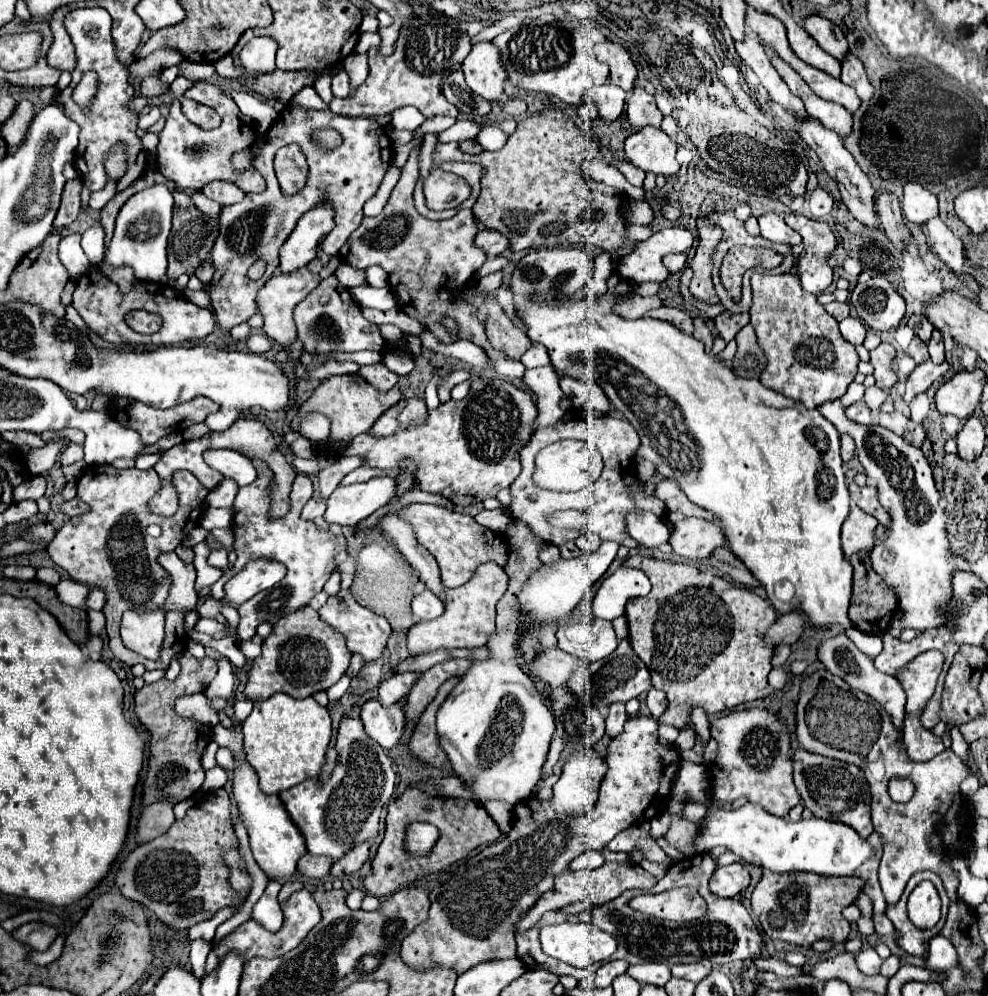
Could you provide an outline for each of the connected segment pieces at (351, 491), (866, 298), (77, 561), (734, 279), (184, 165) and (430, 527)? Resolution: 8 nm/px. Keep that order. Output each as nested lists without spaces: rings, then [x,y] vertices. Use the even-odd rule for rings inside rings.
[[[376,476],[368,482],[338,486],[330,498],[324,520],[340,526],[356,526],[378,508],[386,506],[396,492],[396,482],[388,476]]]
[[[870,278],[866,284],[856,284],[852,292],[852,306],[868,328],[886,332],[900,324],[906,304],[888,280]]]
[[[112,464],[88,466],[78,480],[76,496],[88,506],[88,512],[70,518],[48,544],[50,558],[62,566],[70,577],[90,586],[100,586],[106,594],[106,632],[112,654],[124,664],[136,664],[136,654],[122,644],[118,626],[122,612],[128,608],[160,608],[170,590],[170,576],[158,566],[158,554],[174,550],[182,538],[200,524],[206,510],[208,490],[188,470],[174,472],[174,486],[178,490],[180,508],[174,516],[162,518],[148,510],[148,500],[158,492],[160,478],[150,470],[126,468],[118,470]]]
[[[734,246],[722,260],[720,266],[720,282],[728,290],[734,302],[740,302],[740,282],[742,274],[750,268],[772,270],[782,262],[782,256],[768,248],[748,248],[748,246]]]
[[[196,82],[190,90],[186,90],[184,94],[190,100],[196,100],[200,104],[206,104],[210,108],[214,108],[220,118],[222,118],[222,126],[214,128],[214,130],[202,130],[196,124],[192,124],[184,114],[182,114],[182,106],[178,100],[172,102],[170,106],[170,114],[166,120],[164,130],[160,132],[160,150],[158,150],[158,170],[168,178],[174,180],[180,188],[190,188],[190,190],[202,190],[208,182],[214,180],[228,180],[238,184],[244,192],[264,192],[266,190],[266,180],[260,176],[256,170],[246,170],[244,174],[236,174],[232,170],[230,158],[236,150],[244,150],[250,148],[254,144],[254,128],[244,126],[246,118],[242,116],[242,112],[238,110],[238,106],[232,102],[230,96],[226,96],[218,86],[208,84],[208,82]]]
[[[408,504],[402,510],[398,510],[398,516],[410,522],[410,526],[414,528],[416,540],[434,554],[442,572],[442,582],[448,588],[462,586],[466,580],[470,580],[470,576],[482,562],[492,560],[492,562],[498,562],[500,566],[506,566],[506,560],[508,560],[506,536],[486,530],[474,520],[474,516],[456,512],[456,510],[446,510],[434,504]]]

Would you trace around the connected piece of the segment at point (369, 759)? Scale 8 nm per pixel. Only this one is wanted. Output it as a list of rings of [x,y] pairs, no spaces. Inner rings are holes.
[[[342,718],[338,726],[336,752],[338,762],[326,782],[308,778],[306,782],[278,794],[292,822],[304,834],[308,852],[314,856],[330,856],[334,860],[342,858],[354,846],[376,838],[380,812],[392,800],[396,778],[388,754],[364,732],[360,718]]]

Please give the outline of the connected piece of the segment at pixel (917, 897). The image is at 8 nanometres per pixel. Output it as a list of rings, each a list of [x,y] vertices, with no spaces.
[[[932,882],[918,884],[908,898],[908,916],[918,928],[932,928],[940,920],[940,896]]]

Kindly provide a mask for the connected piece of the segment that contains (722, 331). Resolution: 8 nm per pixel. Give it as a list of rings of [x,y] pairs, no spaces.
[[[724,312],[724,314],[716,316],[714,322],[716,322],[718,336],[724,338],[726,342],[730,342],[750,322],[750,316],[748,314],[730,314],[730,312]]]

